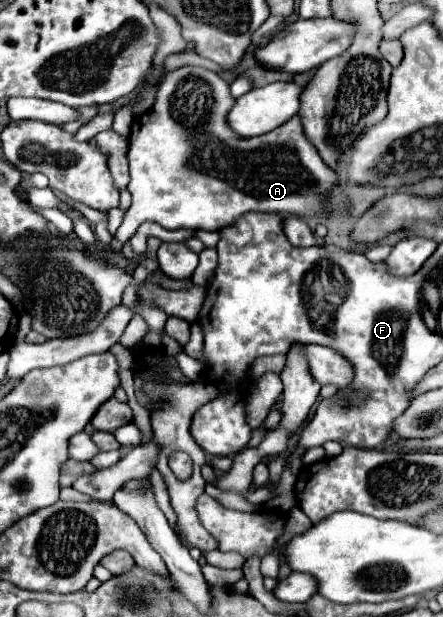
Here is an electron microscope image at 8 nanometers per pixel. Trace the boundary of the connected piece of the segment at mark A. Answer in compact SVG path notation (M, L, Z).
M183 66L165 74L157 86L153 108L137 116L131 126L127 152L131 182L127 188L133 194L133 204L125 212L123 224L115 234L121 242L127 242L145 220L157 222L167 230L221 230L249 210L293 216L327 216L327 192L335 186L337 176L327 164L323 164L317 148L305 138L299 114L263 136L241 138L225 128L225 112L229 112L233 102L235 98L229 94L229 84L217 72Z

